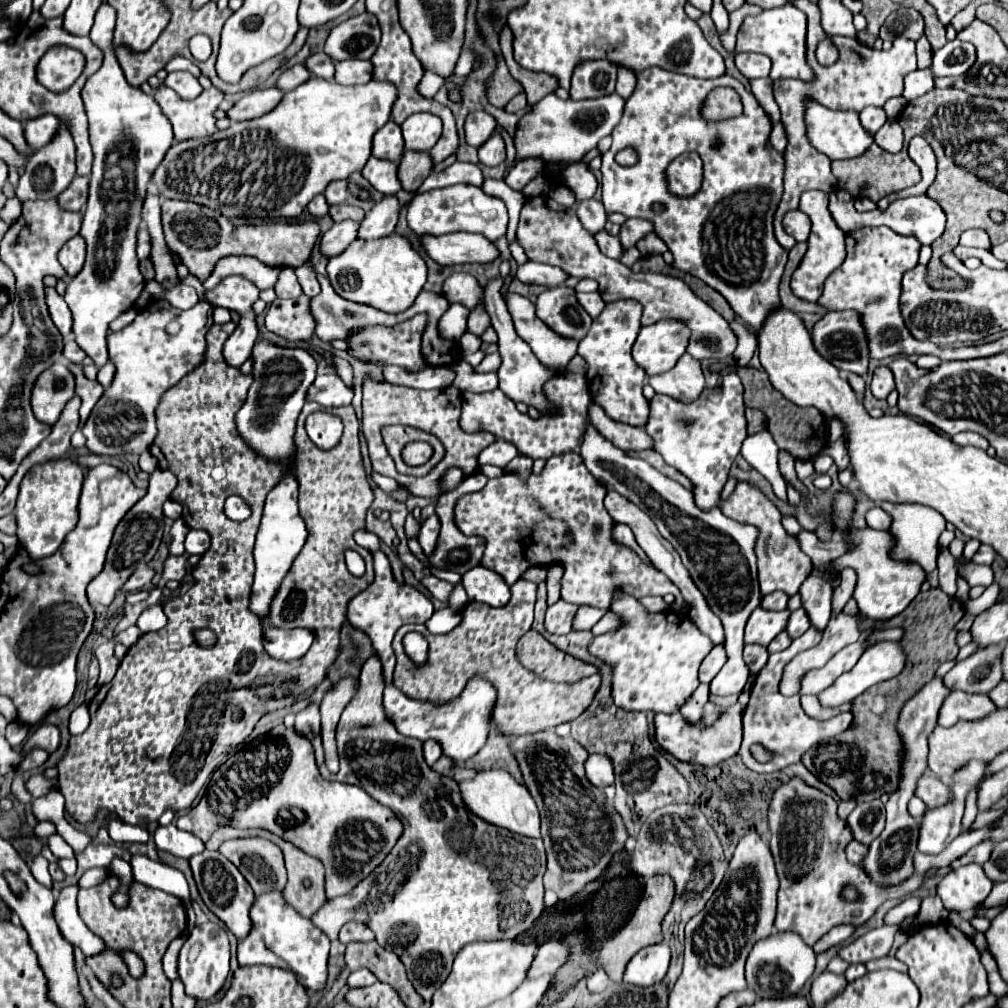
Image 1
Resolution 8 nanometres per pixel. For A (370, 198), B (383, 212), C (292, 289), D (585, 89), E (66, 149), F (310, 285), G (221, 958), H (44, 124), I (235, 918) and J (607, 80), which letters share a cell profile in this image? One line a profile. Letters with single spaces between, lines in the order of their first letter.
A
B
C
D J
E
F
G
H
I

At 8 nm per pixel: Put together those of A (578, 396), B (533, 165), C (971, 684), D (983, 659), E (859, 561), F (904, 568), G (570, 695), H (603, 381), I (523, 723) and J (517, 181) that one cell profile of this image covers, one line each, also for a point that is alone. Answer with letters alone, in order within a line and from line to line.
A
B J
C D
E F
G I
H

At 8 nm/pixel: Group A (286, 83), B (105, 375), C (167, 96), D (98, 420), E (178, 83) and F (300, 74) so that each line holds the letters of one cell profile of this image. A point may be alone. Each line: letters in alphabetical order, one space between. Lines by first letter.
A F
B
C
D
E

